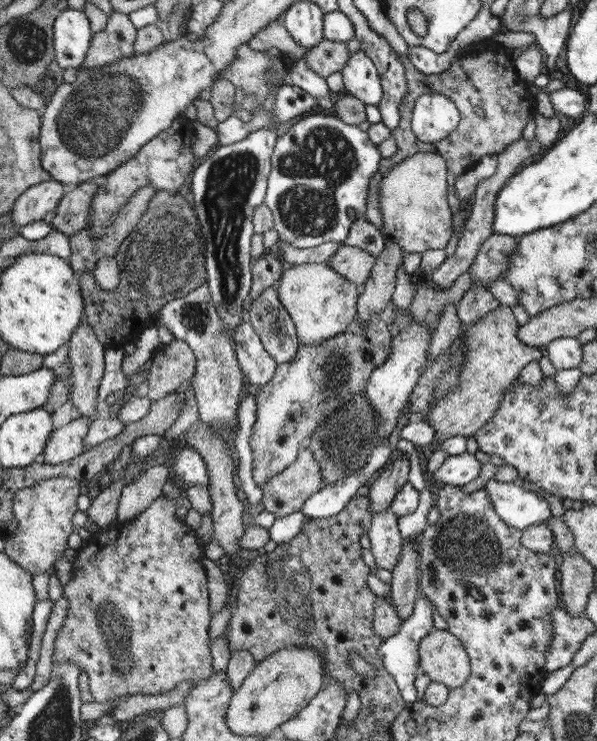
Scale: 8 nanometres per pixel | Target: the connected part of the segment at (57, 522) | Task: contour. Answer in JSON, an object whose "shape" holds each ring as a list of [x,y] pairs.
{"shape":[[[45,478],[21,488],[13,494],[13,516],[17,518],[17,536],[5,540],[5,550],[13,562],[17,562],[29,574],[43,574],[57,556],[65,550],[65,540],[73,530],[71,518],[79,506],[79,484],[75,478]]]}

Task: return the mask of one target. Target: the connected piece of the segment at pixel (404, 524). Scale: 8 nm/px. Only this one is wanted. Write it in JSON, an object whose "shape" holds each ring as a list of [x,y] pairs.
{"shape":[[[467,452],[459,454],[459,456],[447,456],[443,460],[443,464],[437,468],[437,472],[429,476],[423,492],[419,492],[417,510],[399,518],[399,532],[401,532],[403,544],[413,546],[413,550],[417,552],[417,572],[419,572],[419,576],[421,576],[421,568],[419,568],[419,562],[421,562],[421,534],[429,526],[427,524],[429,510],[431,512],[435,510],[429,502],[429,498],[431,498],[429,488],[431,490],[435,490],[435,486],[457,486],[457,488],[461,488],[463,484],[477,478],[479,466],[481,466],[481,462],[477,462],[473,458],[473,454],[467,454]]]}

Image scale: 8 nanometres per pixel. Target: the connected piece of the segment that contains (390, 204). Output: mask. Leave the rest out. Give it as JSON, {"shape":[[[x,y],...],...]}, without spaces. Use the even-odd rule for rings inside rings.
{"shape":[[[413,154],[405,158],[397,168],[381,180],[379,186],[379,206],[383,216],[383,238],[387,244],[397,242],[403,252],[425,252],[425,250],[445,250],[451,238],[451,214],[445,202],[445,182],[447,166],[443,158],[435,154]]]}

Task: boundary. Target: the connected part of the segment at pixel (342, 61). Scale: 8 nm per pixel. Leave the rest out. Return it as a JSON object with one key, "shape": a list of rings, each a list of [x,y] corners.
{"shape":[[[321,40],[317,46],[313,46],[305,56],[307,66],[317,72],[319,76],[327,78],[333,72],[341,72],[351,58],[351,52],[347,50],[347,44],[343,42],[331,42],[331,40]]]}

